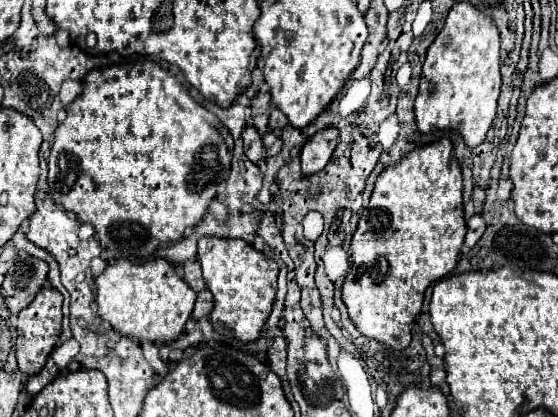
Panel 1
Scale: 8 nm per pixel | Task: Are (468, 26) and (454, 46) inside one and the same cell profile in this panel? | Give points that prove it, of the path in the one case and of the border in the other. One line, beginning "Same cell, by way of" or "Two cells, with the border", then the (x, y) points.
Same cell, by way of (460, 34)

